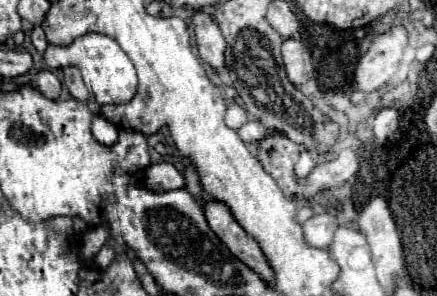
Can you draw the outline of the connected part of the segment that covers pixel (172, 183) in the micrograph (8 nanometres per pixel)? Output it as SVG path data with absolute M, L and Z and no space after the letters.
M162 162L162 164L152 164L146 170L144 184L154 192L168 192L174 188L184 188L186 180L184 180L184 174L178 172L172 164Z

